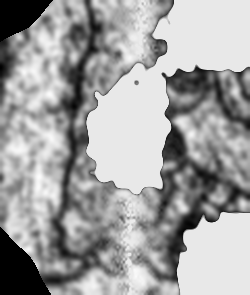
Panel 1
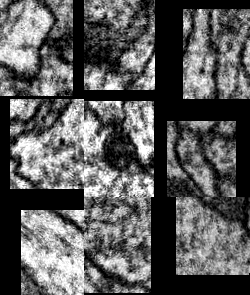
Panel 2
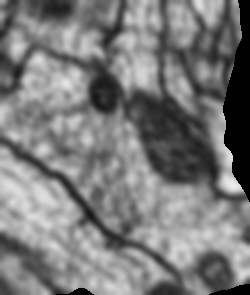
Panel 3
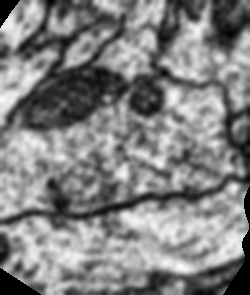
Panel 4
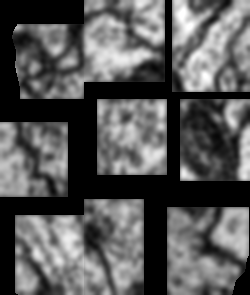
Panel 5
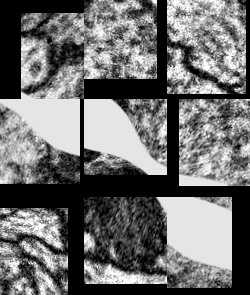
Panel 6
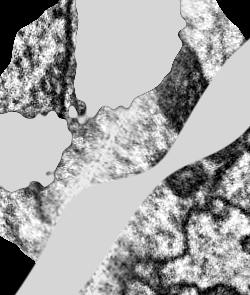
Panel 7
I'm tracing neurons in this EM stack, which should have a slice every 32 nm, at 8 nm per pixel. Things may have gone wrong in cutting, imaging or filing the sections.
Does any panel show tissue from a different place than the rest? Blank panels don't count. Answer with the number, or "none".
none

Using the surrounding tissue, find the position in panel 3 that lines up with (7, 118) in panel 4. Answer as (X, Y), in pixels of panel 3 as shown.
(215, 178)

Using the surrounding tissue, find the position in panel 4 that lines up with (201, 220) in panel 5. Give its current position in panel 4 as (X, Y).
(23, 123)

